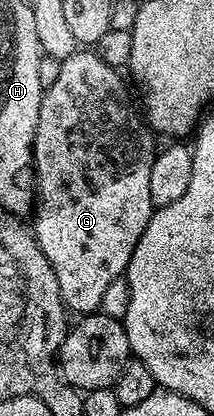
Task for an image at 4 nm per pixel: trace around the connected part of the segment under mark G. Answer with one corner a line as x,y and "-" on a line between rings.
79,48
75,50
72,56
61,59
60,76
56,76
54,83
45,87
42,91
40,116
34,133
32,169
36,183
36,201
32,207
32,219
34,218
32,233
34,239
38,241
40,252
44,252
48,264
52,264
52,272
56,272
63,306
66,307
67,311
74,313
75,310
75,315
78,316
95,313
101,307
98,305
101,304
102,297
109,292
110,285
117,278
119,281
125,275
128,264
132,260
132,252
136,248
140,236
144,236
144,228
148,228
148,220
154,215
156,209
148,192
148,179
152,177
152,164
156,153
156,145
154,146
156,135
146,125
143,115
137,109
134,111
130,107
130,102
126,99
126,86
122,83
122,78
118,74
121,73
115,67
104,64
104,60
100,60
98,53
90,48

